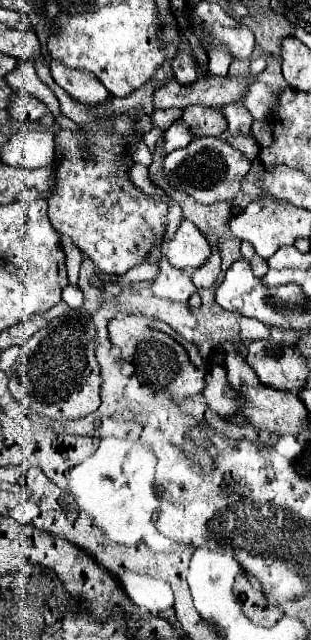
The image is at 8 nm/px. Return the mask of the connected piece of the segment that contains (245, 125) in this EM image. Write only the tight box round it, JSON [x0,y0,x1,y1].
[221,103,251,137]

